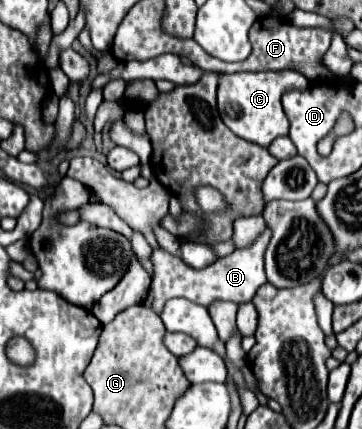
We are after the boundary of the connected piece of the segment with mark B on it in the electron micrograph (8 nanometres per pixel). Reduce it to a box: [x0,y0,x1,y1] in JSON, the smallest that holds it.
[151,228,271,314]

